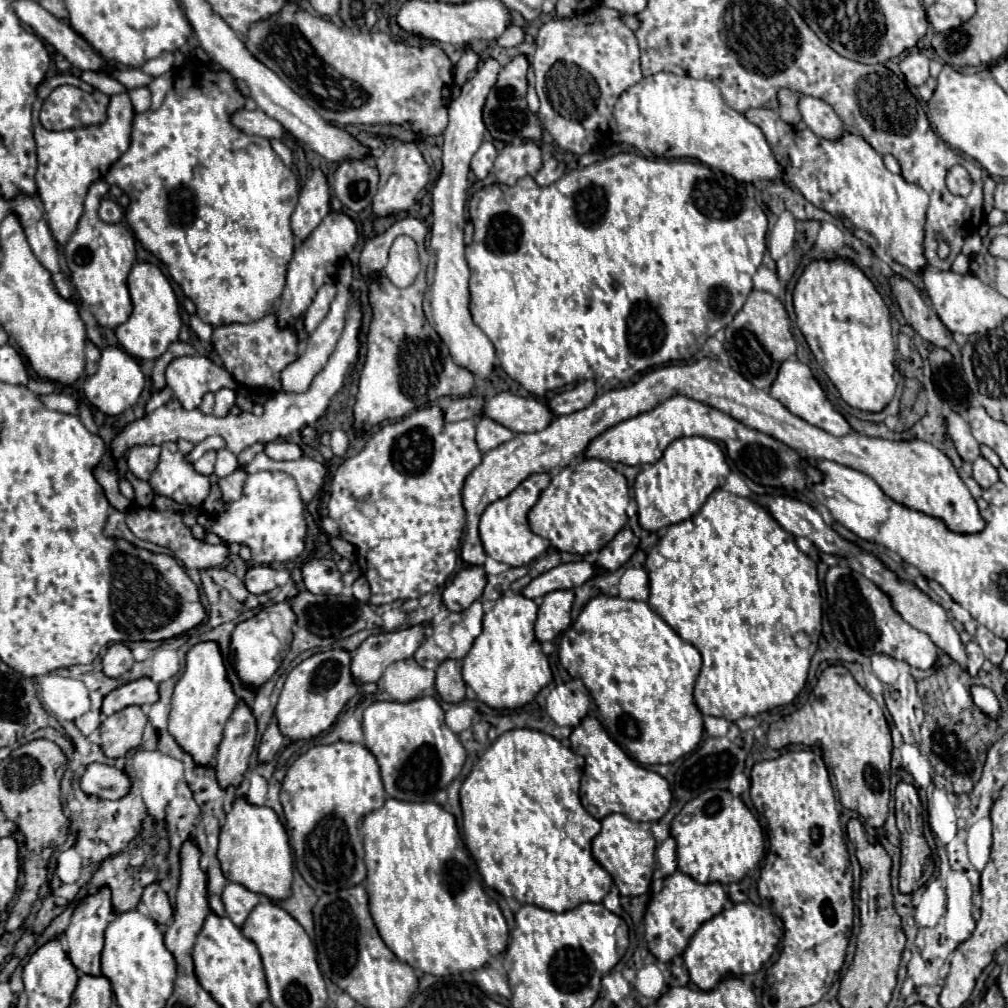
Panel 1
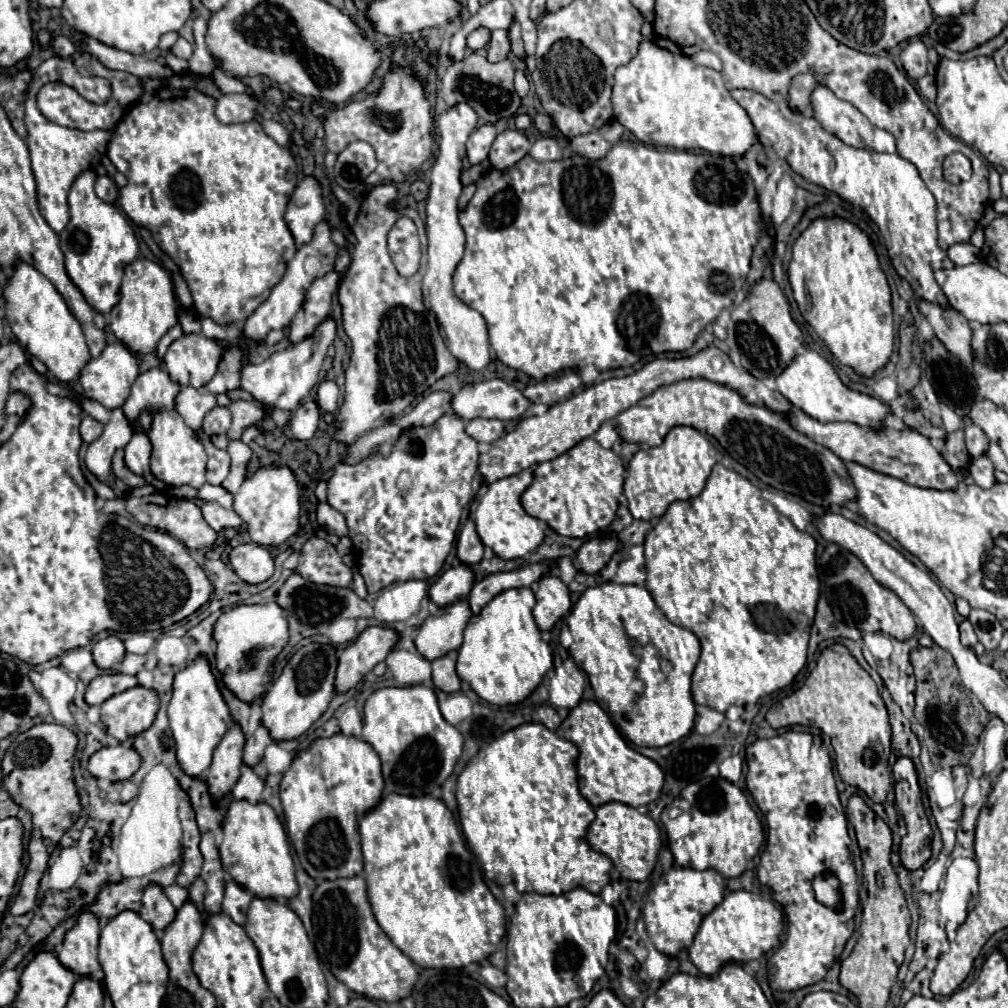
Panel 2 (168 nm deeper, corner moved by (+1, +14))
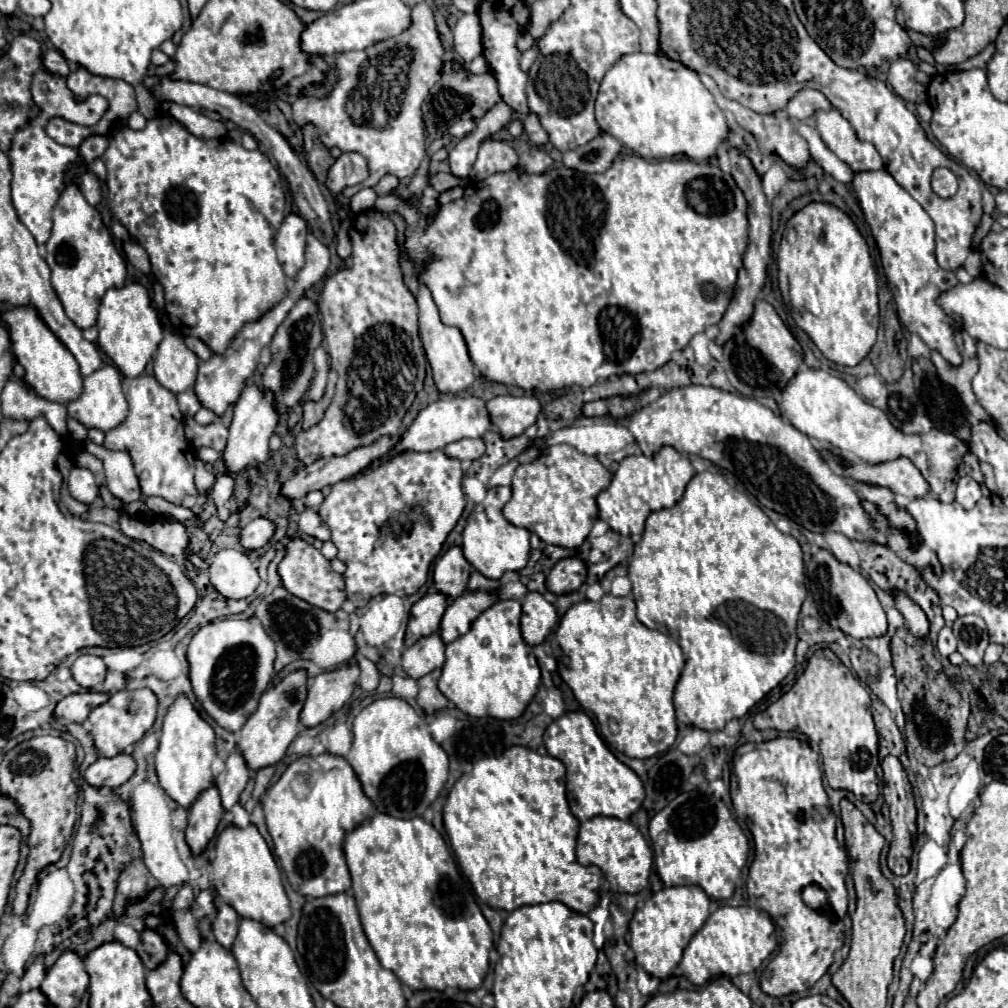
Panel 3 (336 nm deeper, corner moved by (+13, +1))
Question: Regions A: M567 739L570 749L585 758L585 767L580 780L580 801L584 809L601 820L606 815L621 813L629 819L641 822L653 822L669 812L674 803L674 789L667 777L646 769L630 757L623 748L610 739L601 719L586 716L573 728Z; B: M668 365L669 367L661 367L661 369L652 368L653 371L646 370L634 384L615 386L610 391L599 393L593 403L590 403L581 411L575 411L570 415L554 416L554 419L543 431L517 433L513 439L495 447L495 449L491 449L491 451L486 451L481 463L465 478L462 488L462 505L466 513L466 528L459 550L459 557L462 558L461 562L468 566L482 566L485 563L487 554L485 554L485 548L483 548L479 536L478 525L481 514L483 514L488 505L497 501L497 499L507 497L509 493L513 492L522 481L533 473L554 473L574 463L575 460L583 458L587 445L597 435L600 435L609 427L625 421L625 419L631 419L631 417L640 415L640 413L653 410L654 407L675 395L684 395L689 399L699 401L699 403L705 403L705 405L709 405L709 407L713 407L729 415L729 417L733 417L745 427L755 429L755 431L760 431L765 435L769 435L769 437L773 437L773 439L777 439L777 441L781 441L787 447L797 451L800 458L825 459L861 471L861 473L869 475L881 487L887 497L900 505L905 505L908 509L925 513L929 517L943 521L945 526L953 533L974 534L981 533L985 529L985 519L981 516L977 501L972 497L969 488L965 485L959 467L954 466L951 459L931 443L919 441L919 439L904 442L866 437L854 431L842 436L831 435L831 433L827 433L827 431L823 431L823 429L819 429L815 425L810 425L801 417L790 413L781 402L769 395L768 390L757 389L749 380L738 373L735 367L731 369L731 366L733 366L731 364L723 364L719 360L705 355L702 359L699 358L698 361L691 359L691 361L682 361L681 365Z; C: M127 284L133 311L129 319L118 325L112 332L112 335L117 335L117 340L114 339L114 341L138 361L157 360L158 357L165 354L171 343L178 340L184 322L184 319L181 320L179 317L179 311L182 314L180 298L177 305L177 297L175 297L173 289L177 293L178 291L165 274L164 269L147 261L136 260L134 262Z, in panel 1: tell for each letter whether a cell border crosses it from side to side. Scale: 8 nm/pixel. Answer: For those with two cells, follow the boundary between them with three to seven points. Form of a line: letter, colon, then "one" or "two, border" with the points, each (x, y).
A: one
B: one
C: one

